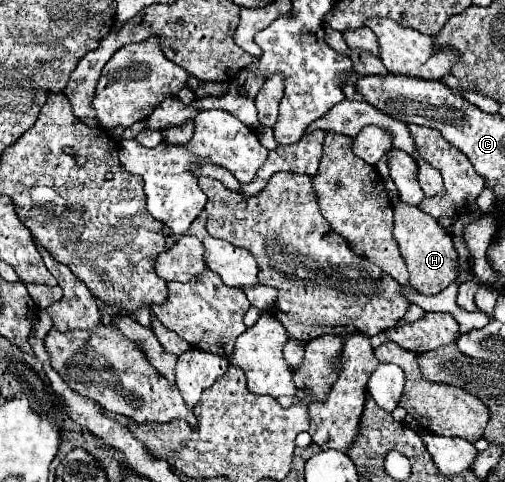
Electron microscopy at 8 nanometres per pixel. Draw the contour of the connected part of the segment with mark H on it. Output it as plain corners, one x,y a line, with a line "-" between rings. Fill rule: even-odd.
395,199
393,211
395,211
393,239
397,241
401,257
407,263
411,287
421,295
429,295
429,297
441,293
449,283
455,281
455,273
459,273
459,263
457,263
459,257
455,253
451,237
447,237
447,233
443,233
443,229
435,225
435,219
423,213
419,207
413,207
403,203
401,199

